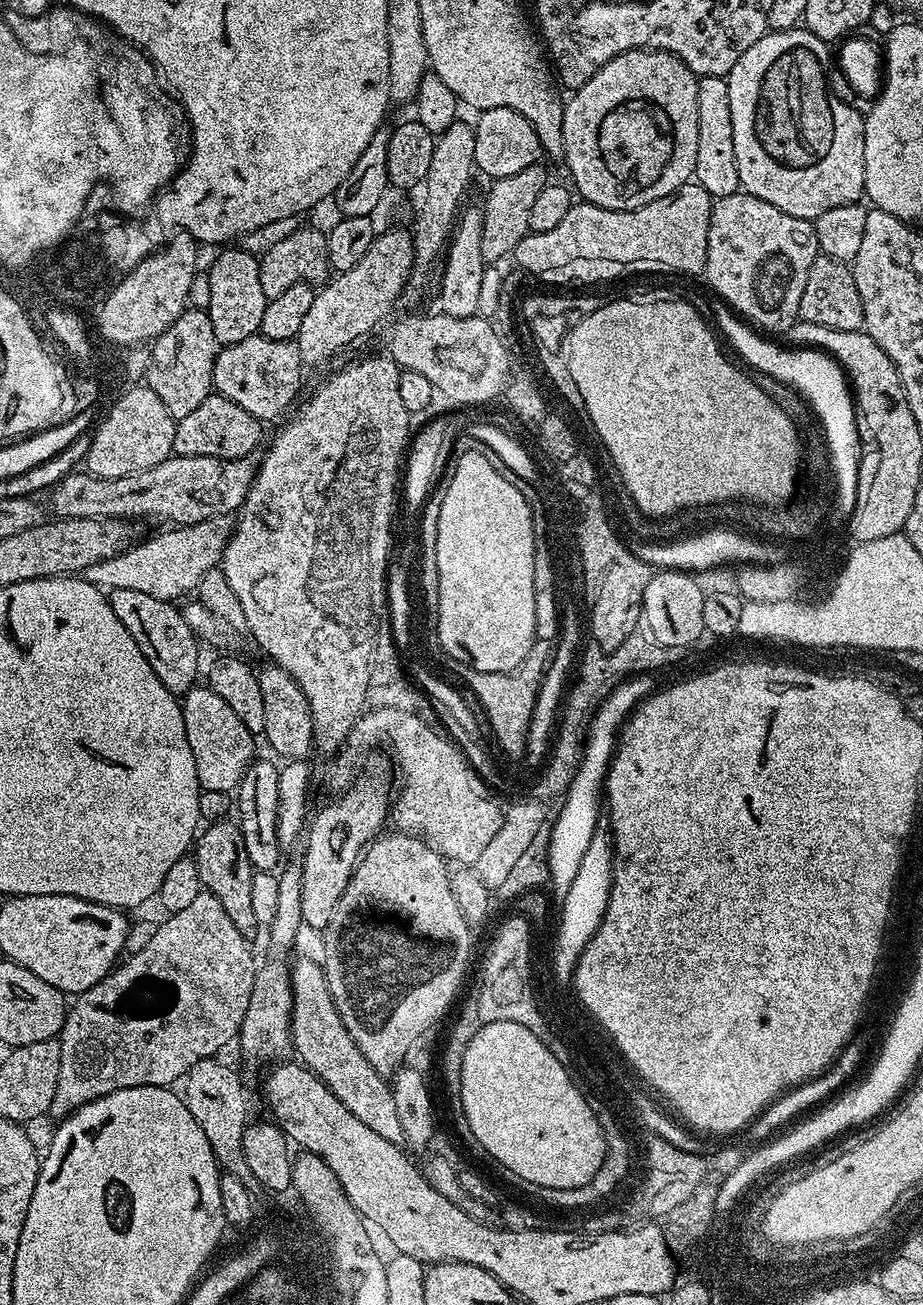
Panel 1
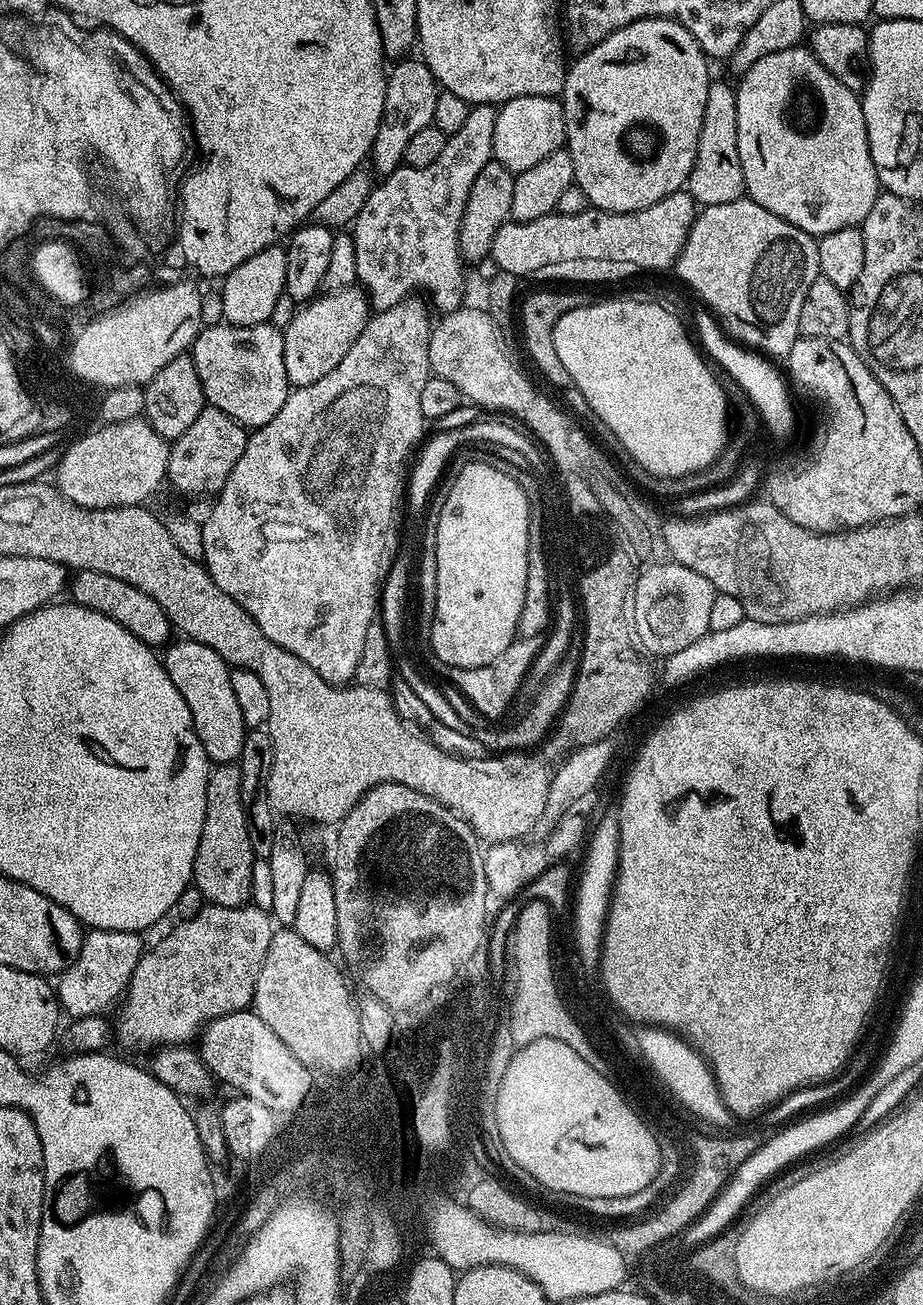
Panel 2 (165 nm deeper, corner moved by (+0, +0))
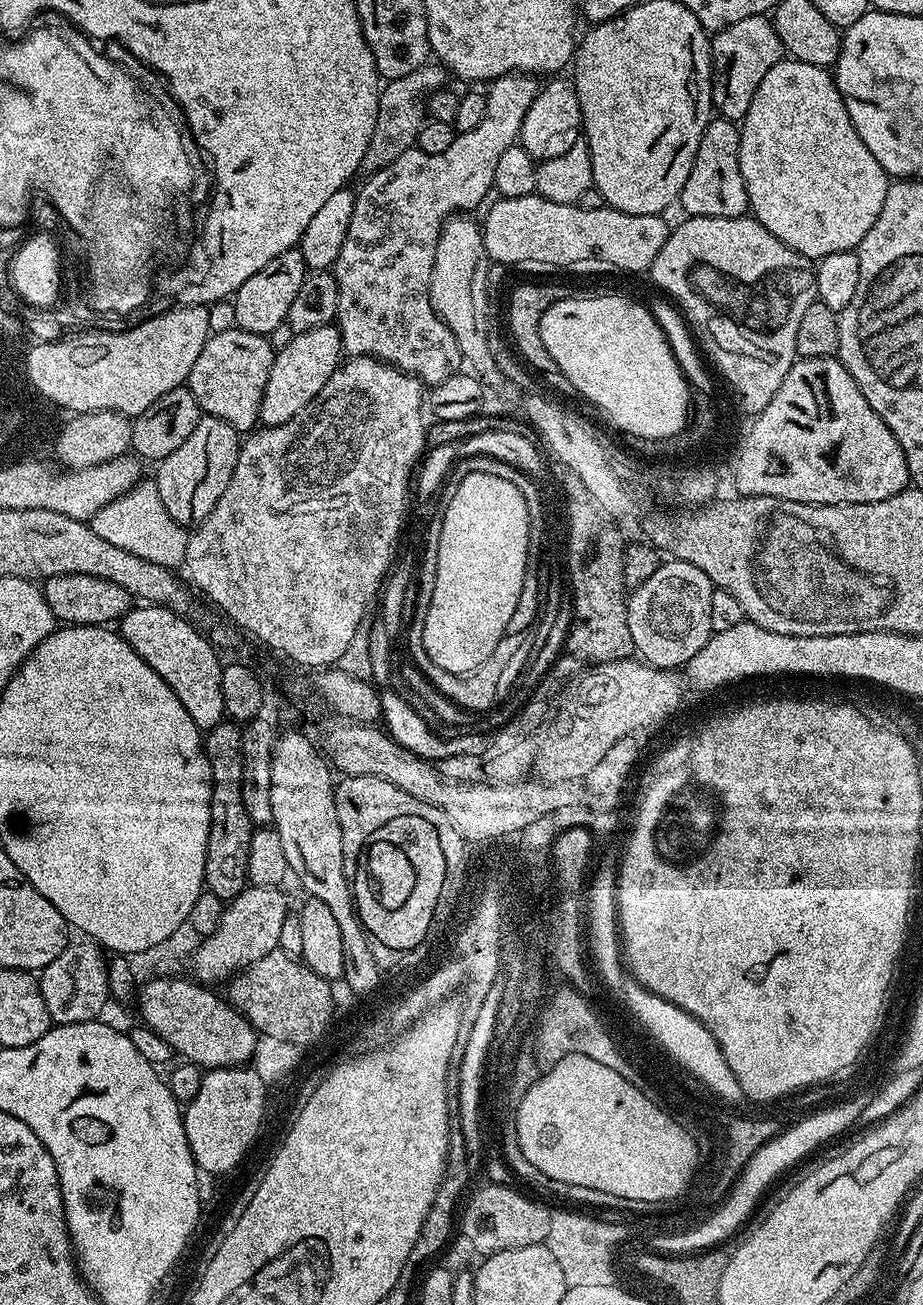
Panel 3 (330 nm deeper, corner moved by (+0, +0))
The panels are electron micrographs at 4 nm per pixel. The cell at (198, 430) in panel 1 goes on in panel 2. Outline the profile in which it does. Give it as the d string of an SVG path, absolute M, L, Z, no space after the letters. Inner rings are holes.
M211 406L204 407L202 414L198 414L198 419L190 425L190 430L186 430L182 438L171 441L167 483L172 483L184 496L211 497L219 493L230 470L234 470L234 462L242 458L248 437L244 425L230 418L230 414L222 414L222 410Z

